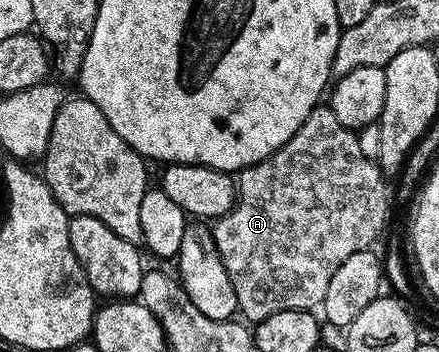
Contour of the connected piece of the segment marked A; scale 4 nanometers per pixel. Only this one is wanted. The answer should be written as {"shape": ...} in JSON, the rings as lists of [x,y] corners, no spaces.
{"shape":[[[319,105],[309,114],[307,121],[303,121],[303,125],[299,125],[299,133],[295,133],[295,137],[291,137],[291,141],[287,141],[287,145],[283,145],[275,153],[271,153],[271,157],[250,167],[245,167],[236,176],[237,201],[223,218],[212,224],[211,232],[218,255],[226,267],[231,285],[234,286],[235,296],[238,298],[237,310],[242,316],[246,315],[244,318],[250,324],[262,323],[264,319],[271,317],[271,313],[283,313],[283,309],[313,311],[320,308],[325,301],[325,284],[331,281],[331,277],[335,277],[335,269],[339,269],[339,265],[343,265],[343,261],[347,261],[347,257],[351,257],[351,253],[370,250],[374,246],[373,242],[380,237],[381,230],[385,227],[385,218],[389,215],[391,187],[385,184],[388,183],[386,176],[382,175],[380,167],[371,158],[370,152],[368,155],[361,148],[357,135],[358,132],[354,128],[345,127],[343,121],[339,121],[339,117],[335,117],[332,107]]]}

